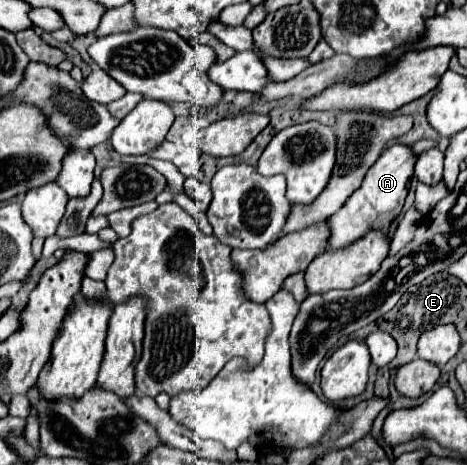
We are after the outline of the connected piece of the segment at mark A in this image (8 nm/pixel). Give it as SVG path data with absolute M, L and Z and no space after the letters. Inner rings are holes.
M392 145L378 157L378 161L368 169L362 185L348 197L348 201L334 215L326 219L326 227L330 231L326 241L326 251L344 249L372 229L390 227L390 223L400 215L404 207L404 199L408 195L410 179L414 173L414 161L416 155L410 151L410 147L404 145Z

